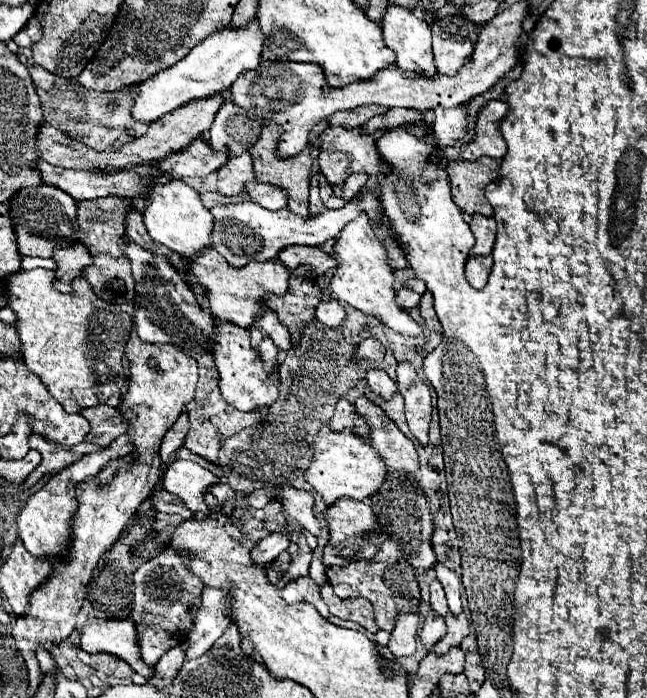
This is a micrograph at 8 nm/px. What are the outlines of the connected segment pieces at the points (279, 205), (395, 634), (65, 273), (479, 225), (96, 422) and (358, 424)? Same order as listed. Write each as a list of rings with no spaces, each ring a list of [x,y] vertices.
[[[251,181],[245,185],[245,193],[265,209],[283,209],[287,205],[287,193],[273,185]]]
[[[407,611],[407,613],[401,613],[401,617],[397,617],[395,629],[391,631],[391,641],[387,645],[395,657],[415,653],[417,627],[419,627],[419,613],[417,611]]]
[[[75,243],[69,247],[57,247],[53,251],[53,259],[57,263],[55,267],[55,289],[61,293],[71,291],[71,281],[83,273],[83,269],[91,263],[89,251],[85,251],[83,243]]]
[[[477,213],[477,215],[473,215],[471,231],[475,235],[475,245],[469,253],[471,255],[489,255],[493,251],[493,243],[495,243],[495,219]]]
[[[97,405],[81,411],[87,421],[91,423],[91,433],[87,437],[89,443],[95,443],[99,447],[107,447],[113,439],[123,435],[127,431],[125,417],[121,415],[119,409],[107,407],[107,405]]]
[[[339,399],[337,407],[335,407],[335,413],[333,413],[331,421],[327,423],[327,427],[329,427],[331,431],[353,429],[355,433],[359,433],[359,435],[363,435],[363,437],[369,433],[369,425],[357,415],[355,407],[353,407],[349,401],[345,401],[345,399]]]

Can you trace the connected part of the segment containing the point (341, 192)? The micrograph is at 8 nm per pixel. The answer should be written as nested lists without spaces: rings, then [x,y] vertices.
[[[355,173],[355,175],[349,175],[349,177],[345,179],[345,183],[335,185],[333,191],[335,191],[337,197],[341,197],[341,199],[345,199],[345,201],[351,201],[351,199],[355,199],[355,197],[359,195],[361,187],[365,185],[365,181],[367,181],[367,175],[365,175],[365,173]]]

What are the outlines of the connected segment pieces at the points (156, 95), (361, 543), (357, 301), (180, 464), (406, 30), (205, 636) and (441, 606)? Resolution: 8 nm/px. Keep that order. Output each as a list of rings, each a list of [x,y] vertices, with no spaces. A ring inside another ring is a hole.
[[[257,17],[249,21],[245,29],[225,27],[225,31],[215,31],[213,35],[209,35],[209,39],[203,39],[197,47],[193,47],[193,51],[185,59],[139,85],[139,95],[131,111],[133,117],[139,121],[157,121],[165,113],[185,105],[191,99],[227,93],[235,83],[237,75],[241,75],[247,69],[259,67],[263,43],[265,35],[257,23]]]
[[[339,499],[335,505],[327,507],[327,511],[323,513],[323,521],[329,529],[329,541],[327,541],[323,555],[321,555],[321,561],[325,567],[331,567],[331,565],[339,565],[339,567],[343,565],[345,567],[355,559],[365,559],[365,557],[375,555],[377,545],[379,545],[377,531],[381,527],[377,525],[375,513],[371,511],[369,505],[355,501],[355,499]]]
[[[365,211],[347,225],[347,231],[341,231],[339,239],[333,243],[333,253],[337,259],[335,273],[331,275],[331,289],[337,299],[361,309],[367,315],[377,317],[381,323],[389,325],[393,331],[403,333],[403,335],[421,335],[423,329],[407,315],[405,309],[397,307],[395,303],[395,287],[393,287],[393,271],[387,265],[387,255],[381,245],[381,241],[375,237],[369,217],[365,217]]]
[[[175,459],[173,463],[167,465],[167,471],[161,475],[163,489],[191,509],[193,513],[203,513],[209,515],[209,509],[203,501],[203,495],[207,493],[207,487],[217,483],[219,477],[215,477],[211,471],[203,469],[195,461],[183,461]]]
[[[389,5],[381,21],[383,37],[389,49],[397,53],[397,67],[403,71],[421,71],[435,75],[431,53],[431,29],[425,19],[401,5]]]
[[[205,587],[201,593],[201,607],[197,609],[197,619],[193,621],[193,631],[185,635],[185,661],[197,659],[205,655],[213,647],[213,643],[225,633],[231,625],[229,621],[229,593],[221,589]]]
[[[433,581],[431,583],[431,607],[439,615],[445,615],[449,611],[447,609],[447,601],[445,601],[445,591],[443,591],[443,587],[441,587],[439,581]]]

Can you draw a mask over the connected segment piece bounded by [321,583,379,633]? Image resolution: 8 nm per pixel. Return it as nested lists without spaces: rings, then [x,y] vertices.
[[[325,583],[321,587],[321,597],[325,599],[331,615],[335,615],[339,619],[355,621],[371,633],[379,631],[375,617],[373,617],[373,605],[367,599],[341,599],[333,593],[333,587],[329,583]]]

